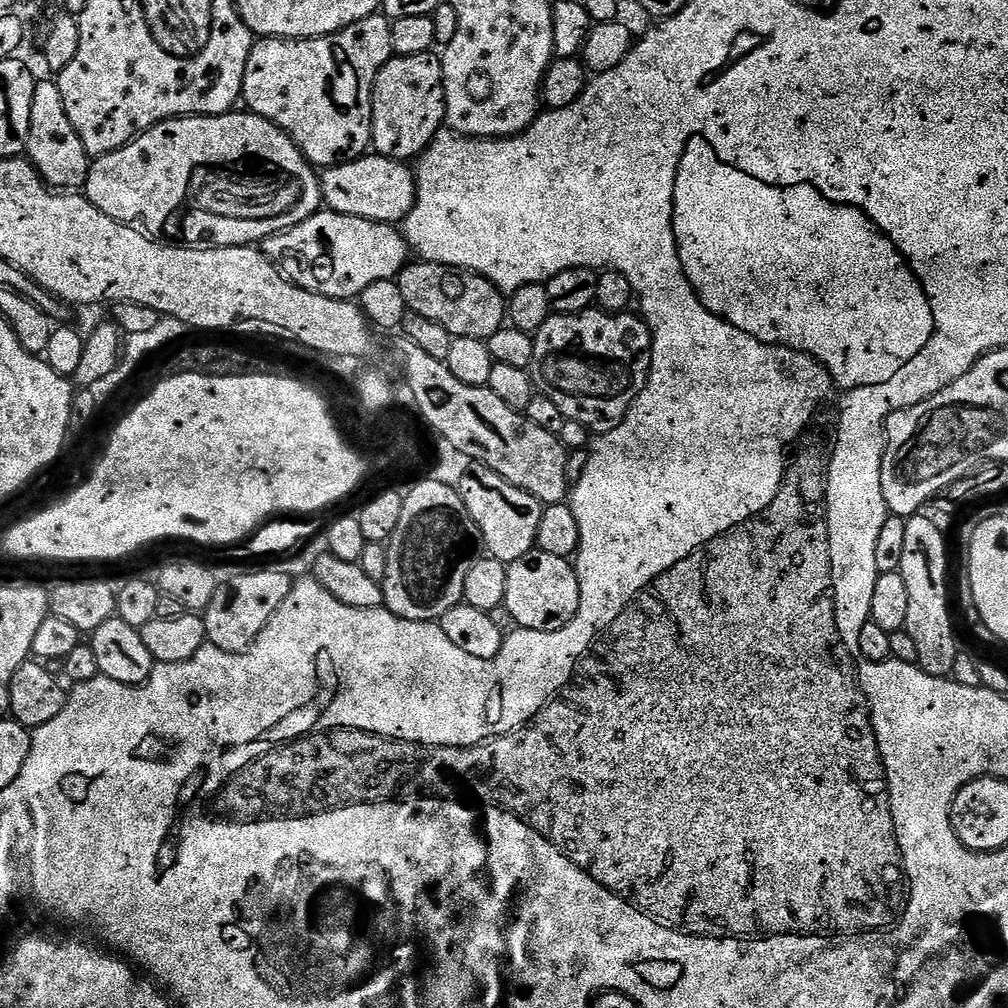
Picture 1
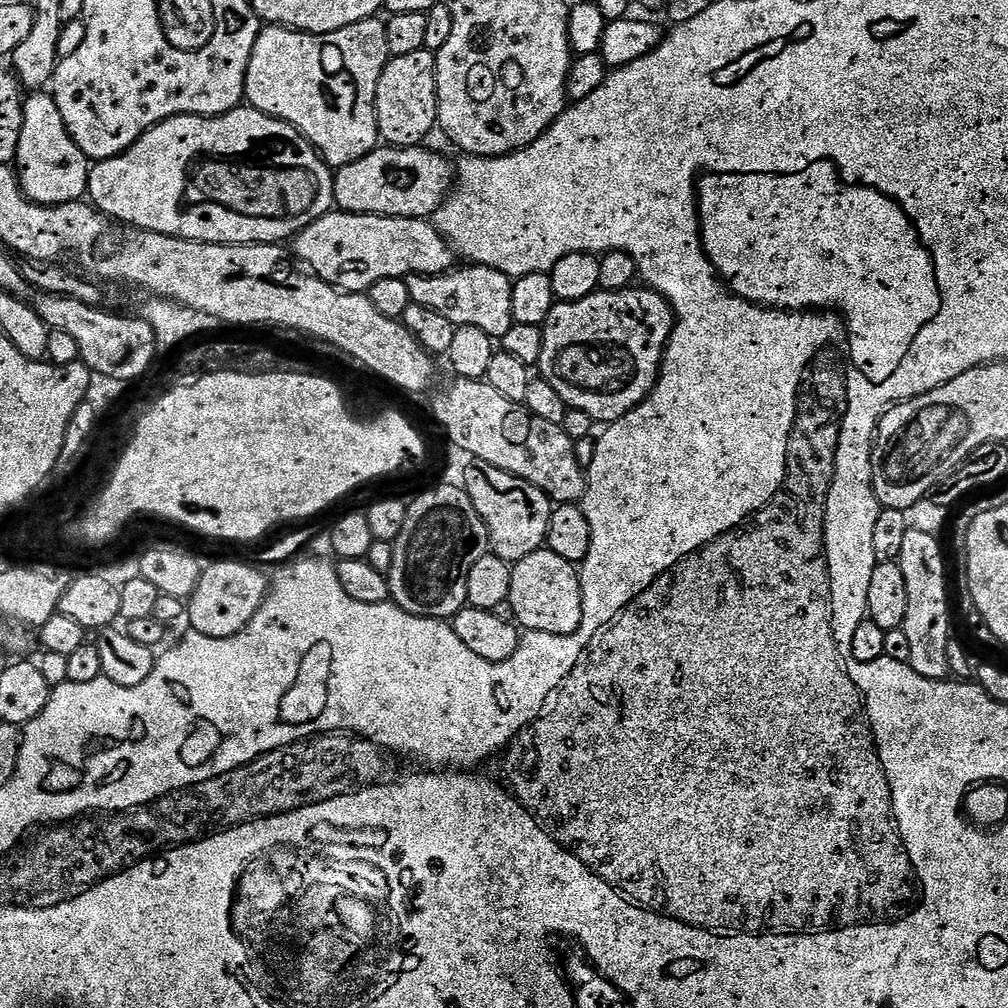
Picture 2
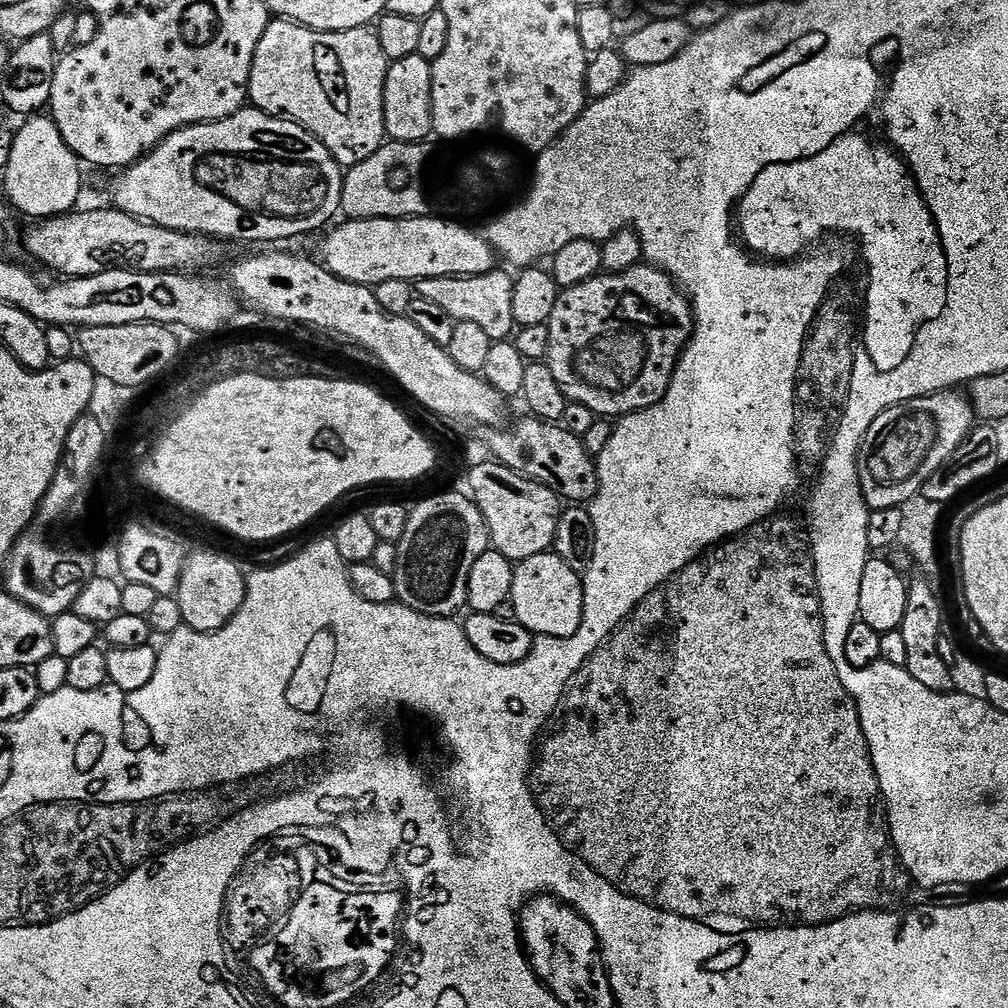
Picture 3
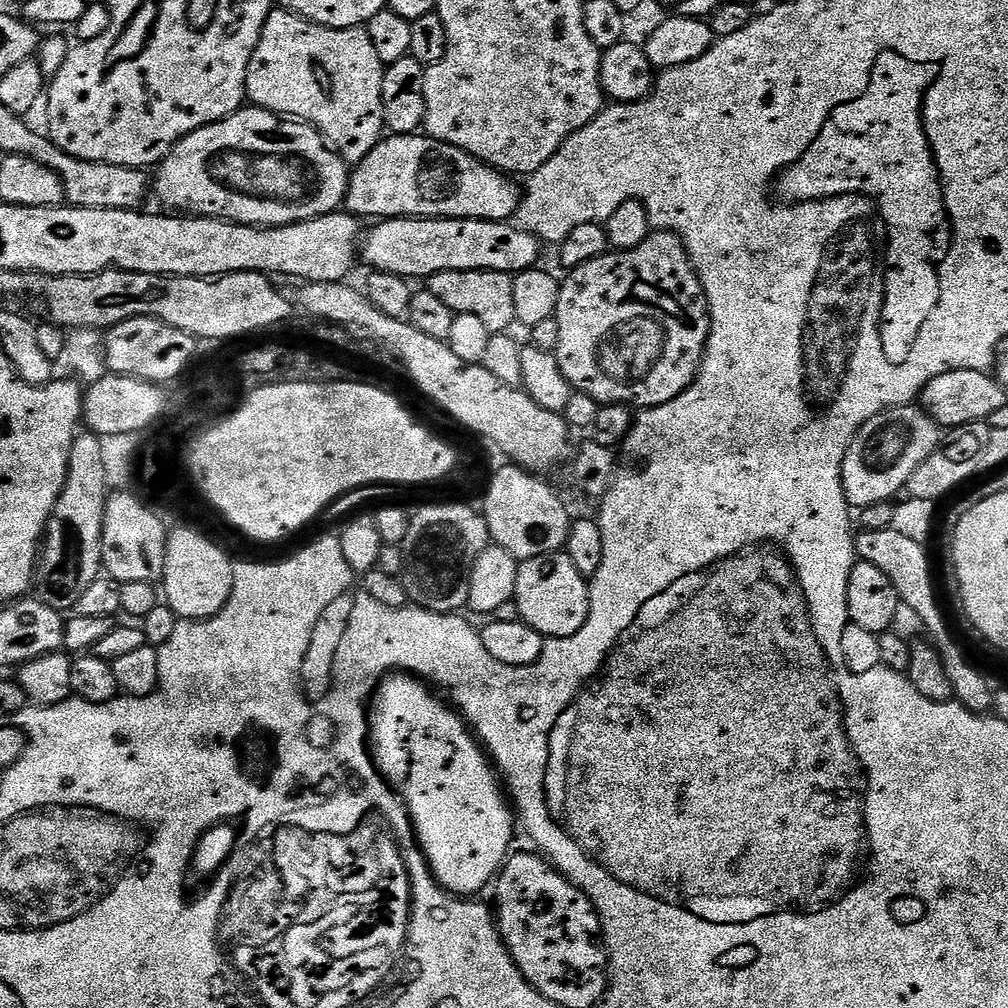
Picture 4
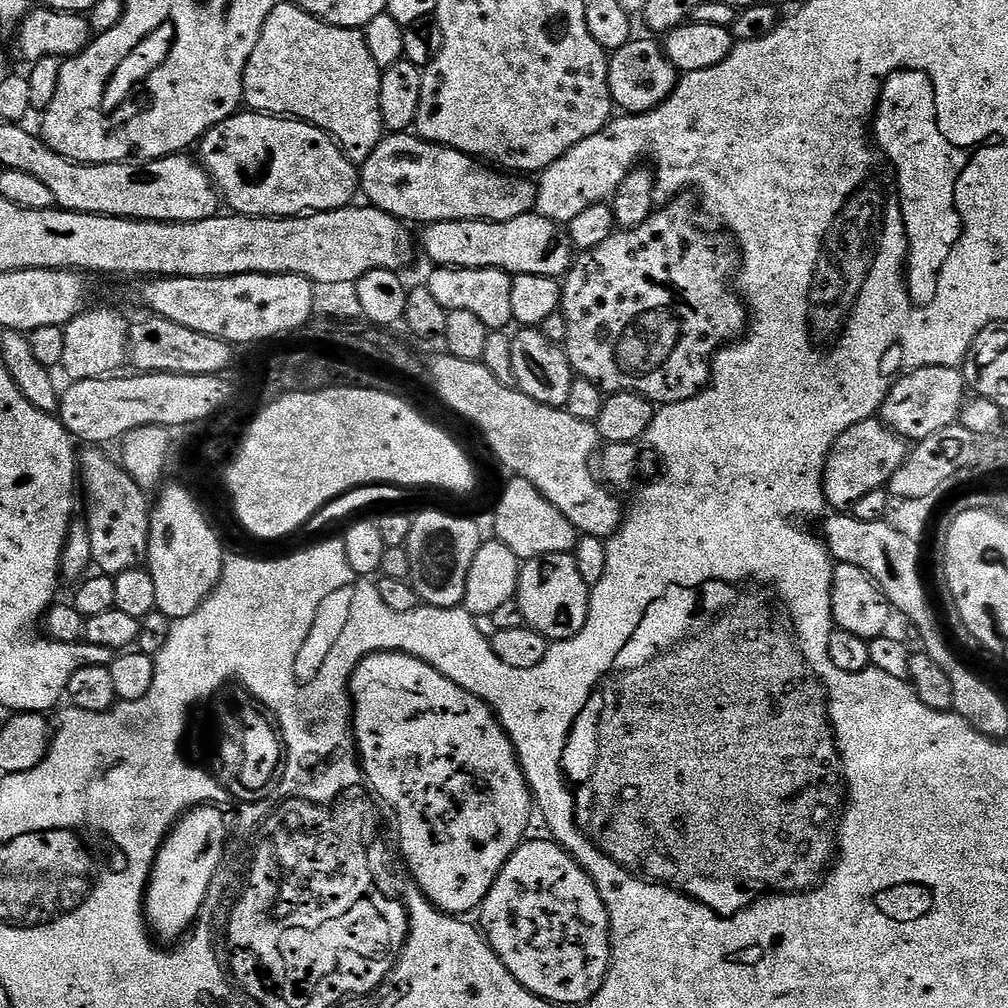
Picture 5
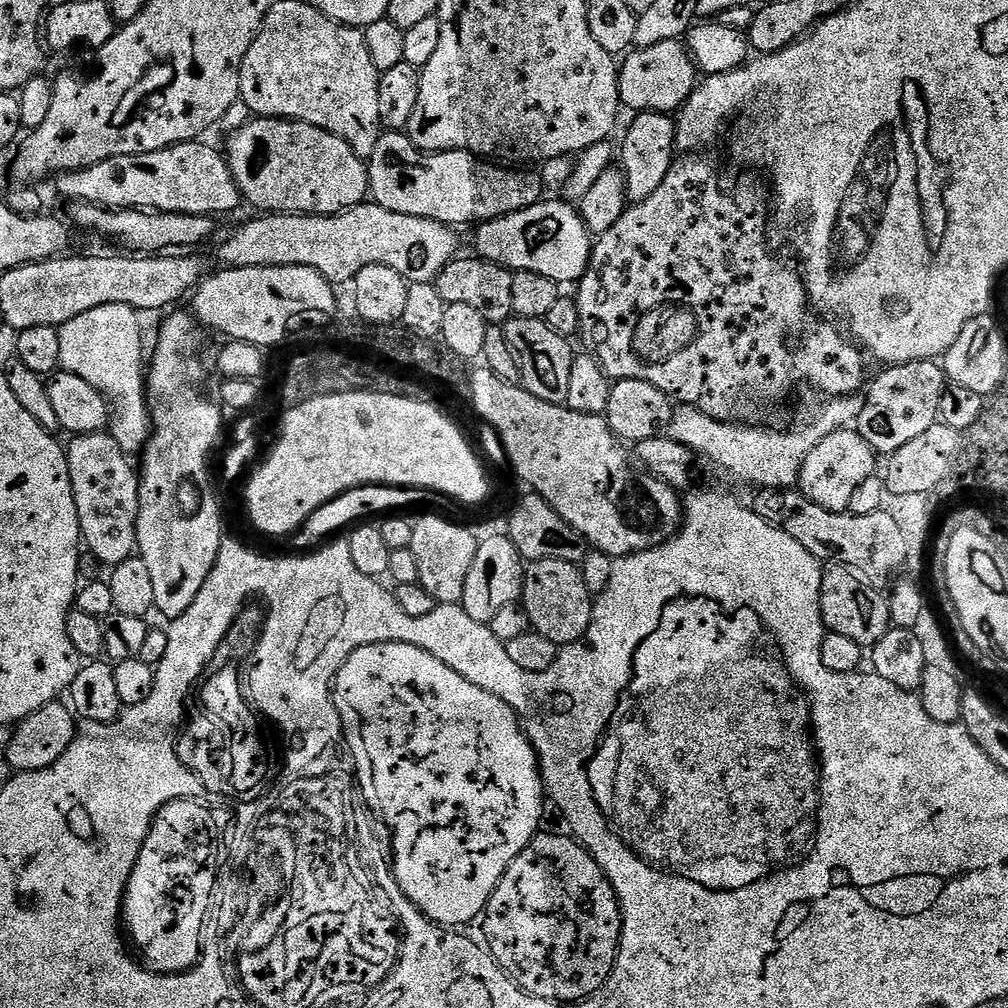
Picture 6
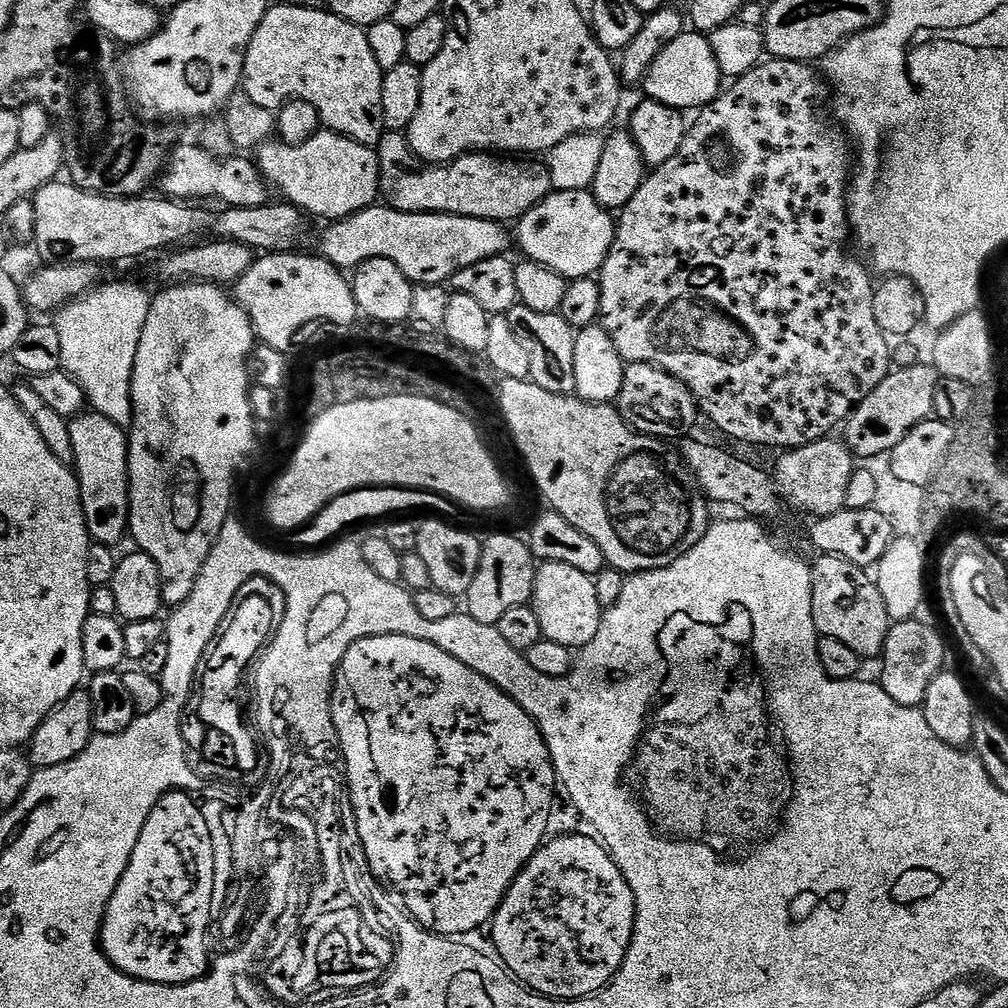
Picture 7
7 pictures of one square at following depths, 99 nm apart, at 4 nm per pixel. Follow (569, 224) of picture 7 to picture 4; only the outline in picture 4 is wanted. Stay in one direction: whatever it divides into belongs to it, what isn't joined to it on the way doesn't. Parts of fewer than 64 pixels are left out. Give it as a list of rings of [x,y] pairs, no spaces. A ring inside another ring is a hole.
[[[388,218],[380,224],[372,233],[365,235],[362,240],[362,260],[369,264],[369,269],[378,272],[393,272],[395,276],[403,276],[405,278],[413,278],[412,276],[421,276],[427,278],[436,272],[507,272],[515,274],[517,272],[525,272],[526,269],[533,267],[537,263],[536,260],[540,256],[541,241],[537,239],[531,231],[523,230],[519,232],[513,225],[508,222],[497,222],[495,220],[446,220],[443,218]]]

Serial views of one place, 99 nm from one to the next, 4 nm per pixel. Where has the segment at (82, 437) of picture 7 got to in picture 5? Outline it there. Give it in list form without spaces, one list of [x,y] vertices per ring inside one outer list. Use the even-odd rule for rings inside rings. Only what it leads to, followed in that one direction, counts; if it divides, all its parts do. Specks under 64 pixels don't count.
[[[92,446],[88,452],[79,457],[78,472],[82,477],[82,492],[88,495],[88,533],[90,534],[90,550],[92,551],[93,565],[103,575],[115,577],[120,572],[131,568],[139,568],[147,561],[148,547],[150,546],[150,526],[152,525],[152,513],[150,511],[149,497],[130,478],[130,474],[119,463],[116,464],[107,456],[107,451]]]

